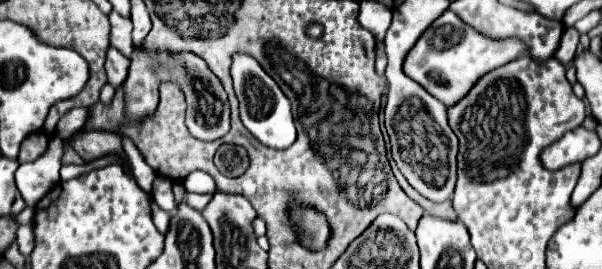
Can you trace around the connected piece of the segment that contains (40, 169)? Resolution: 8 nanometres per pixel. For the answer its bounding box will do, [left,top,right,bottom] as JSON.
[16,137,62,207]

